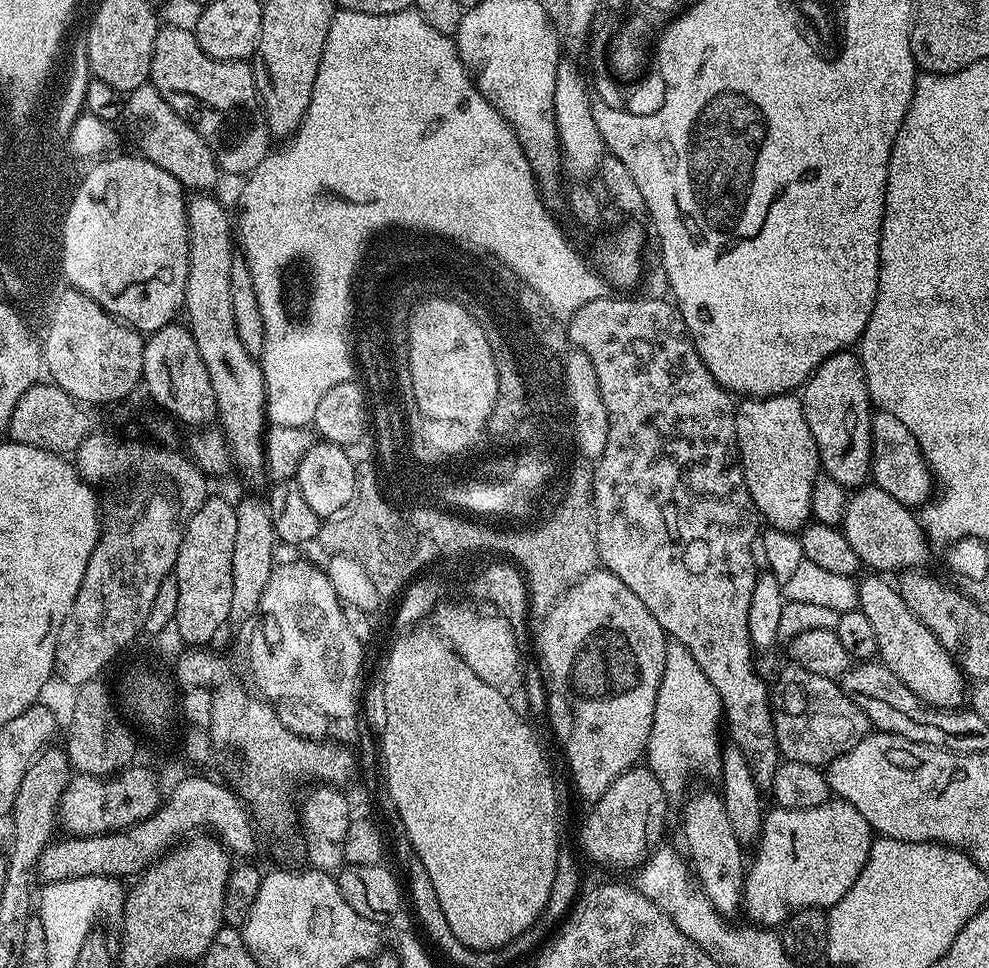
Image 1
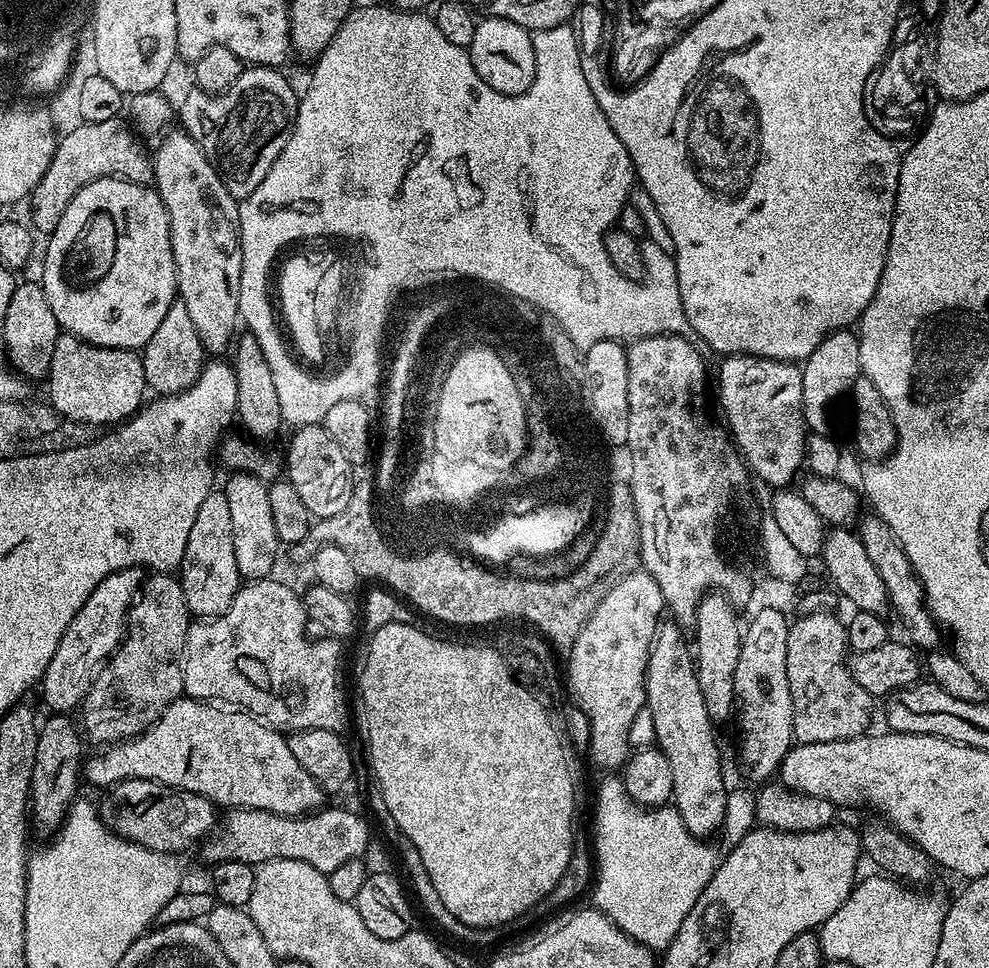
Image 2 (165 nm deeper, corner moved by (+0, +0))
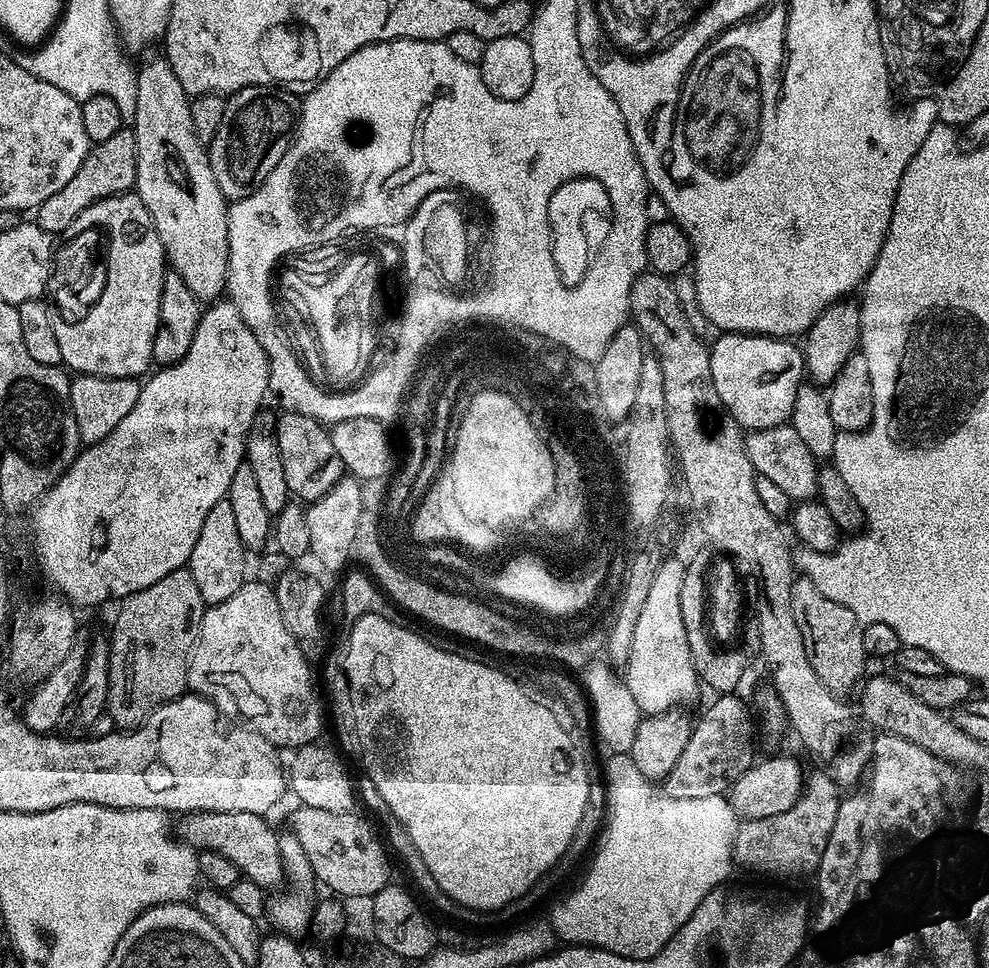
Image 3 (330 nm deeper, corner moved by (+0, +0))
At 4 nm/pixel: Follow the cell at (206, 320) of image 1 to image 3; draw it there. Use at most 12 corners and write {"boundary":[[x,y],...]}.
{"boundary":[[163,54],[136,73],[135,195],[166,264],[225,295],[228,206]]}

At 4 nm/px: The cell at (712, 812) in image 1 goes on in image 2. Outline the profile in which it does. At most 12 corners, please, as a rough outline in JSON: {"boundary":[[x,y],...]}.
{"boundary":[[661,623],[646,682],[654,744],[686,830],[712,838],[730,791],[681,625]]}

